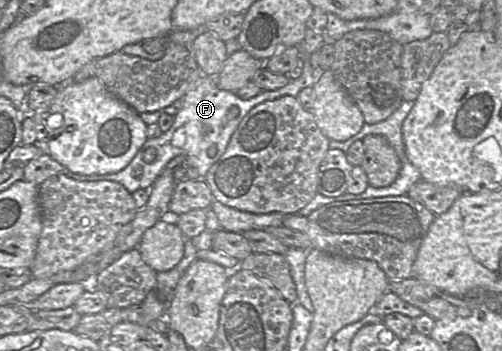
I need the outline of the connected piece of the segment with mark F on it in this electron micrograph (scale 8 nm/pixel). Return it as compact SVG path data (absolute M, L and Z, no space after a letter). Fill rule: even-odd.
M309 56L304 59L304 68L302 74L297 79L292 79L284 87L273 91L262 91L259 95L248 99L240 99L236 93L221 90L216 84L216 77L202 75L192 90L187 92L184 98L183 107L174 116L174 122L171 128L162 133L159 137L148 138L141 149L136 153L130 164L123 170L111 174L91 174L83 175L74 173L64 169L64 173L74 180L78 181L113 181L122 184L128 192L133 194L138 189L149 190L159 174L165 169L166 164L173 158L184 155L187 159L189 168L195 168L199 177L202 179L208 170L214 165L224 154L230 142L230 139L244 117L257 105L278 99L283 96L297 97L301 90L312 87L319 79L323 71L316 71L309 60ZM232 107L239 109L237 117L227 120L227 114ZM153 147L156 150L156 158L152 163L146 163L143 160L144 152L147 148ZM136 170L142 170L139 179L134 177Z

